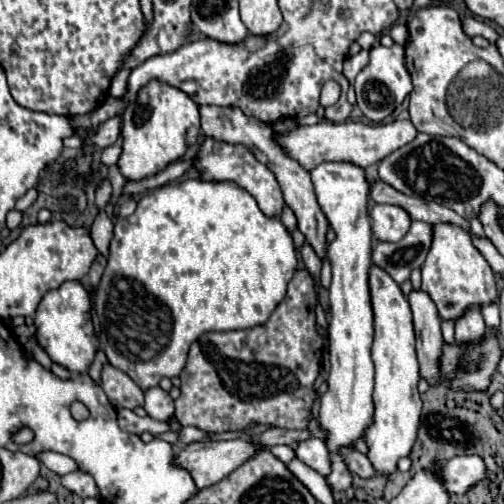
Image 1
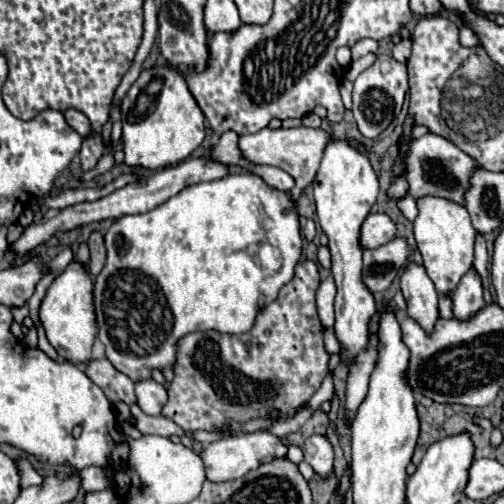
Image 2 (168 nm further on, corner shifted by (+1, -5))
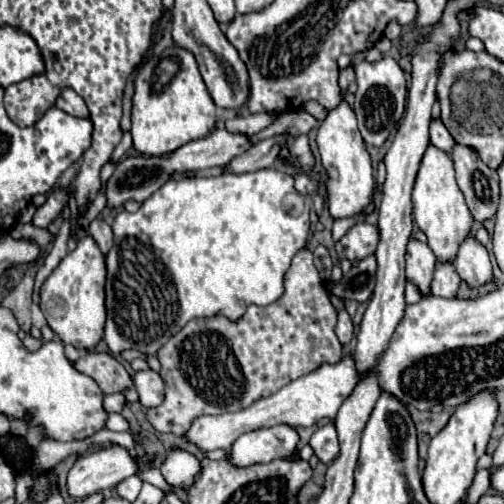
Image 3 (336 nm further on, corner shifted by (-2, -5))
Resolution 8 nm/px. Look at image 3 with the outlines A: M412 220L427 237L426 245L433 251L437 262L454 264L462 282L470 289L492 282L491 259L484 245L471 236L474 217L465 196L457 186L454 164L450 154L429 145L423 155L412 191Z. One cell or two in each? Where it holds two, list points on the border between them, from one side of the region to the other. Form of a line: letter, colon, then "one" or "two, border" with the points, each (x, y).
A: two, border (470, 236), (458, 247), (454, 263)

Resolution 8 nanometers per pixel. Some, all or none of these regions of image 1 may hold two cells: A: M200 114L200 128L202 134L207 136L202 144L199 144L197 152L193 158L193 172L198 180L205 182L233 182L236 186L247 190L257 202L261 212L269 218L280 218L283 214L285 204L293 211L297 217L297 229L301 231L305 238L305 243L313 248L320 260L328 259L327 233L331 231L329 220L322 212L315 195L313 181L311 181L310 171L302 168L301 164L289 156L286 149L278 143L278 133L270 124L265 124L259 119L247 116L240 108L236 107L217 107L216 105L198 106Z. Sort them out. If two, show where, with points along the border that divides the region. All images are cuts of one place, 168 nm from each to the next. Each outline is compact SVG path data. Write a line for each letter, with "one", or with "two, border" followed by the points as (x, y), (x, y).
A: two, border (207, 137), (212, 137), (220, 142), (243, 143), (270, 170), (286, 202)

